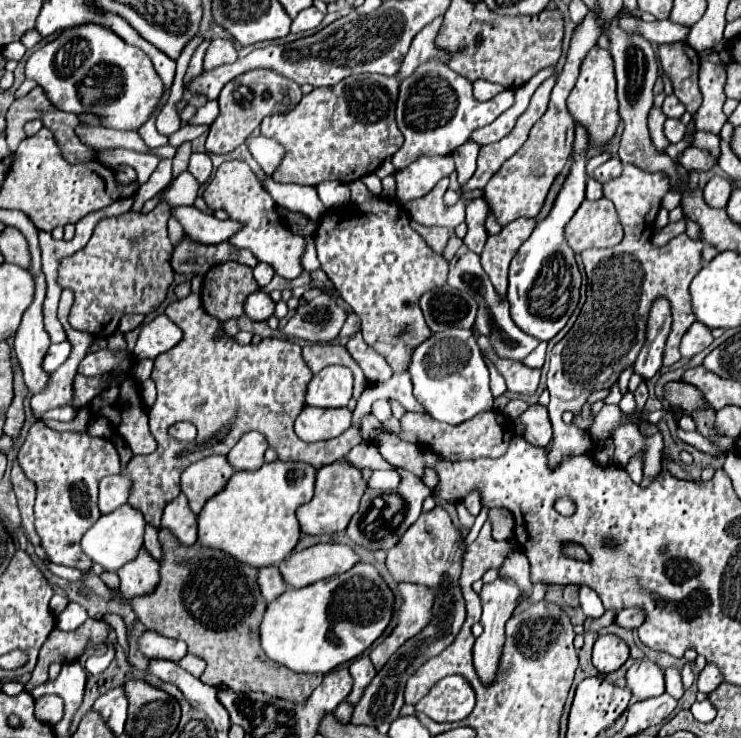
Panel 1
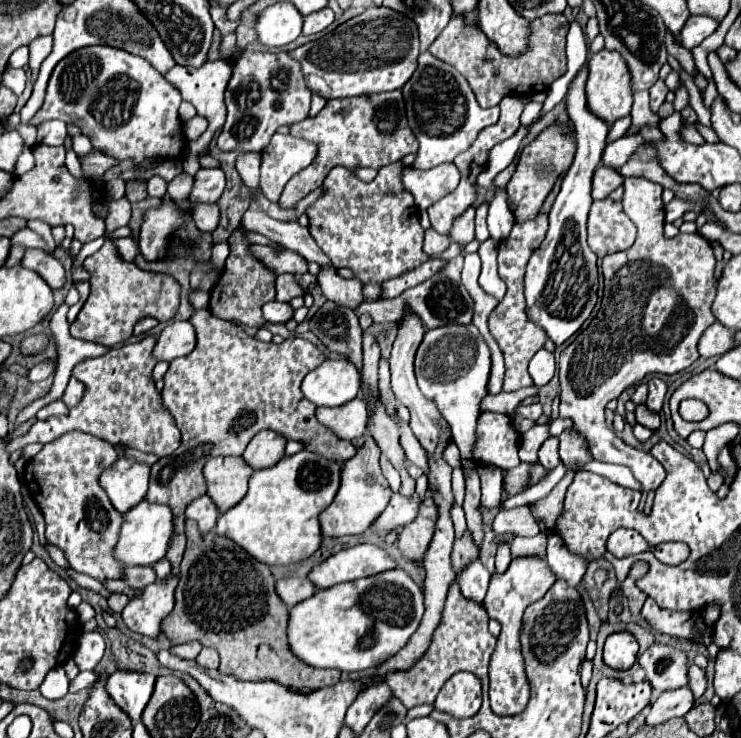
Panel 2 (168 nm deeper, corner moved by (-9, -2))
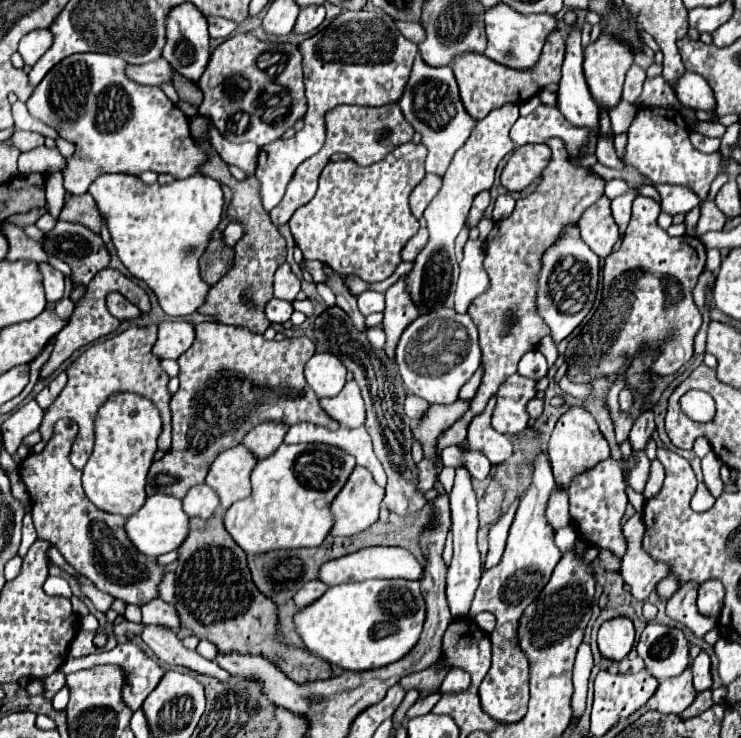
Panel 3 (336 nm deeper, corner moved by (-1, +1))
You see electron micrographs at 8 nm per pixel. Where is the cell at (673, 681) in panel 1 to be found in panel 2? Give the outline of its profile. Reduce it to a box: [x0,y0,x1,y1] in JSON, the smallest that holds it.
[688,663,706,699]

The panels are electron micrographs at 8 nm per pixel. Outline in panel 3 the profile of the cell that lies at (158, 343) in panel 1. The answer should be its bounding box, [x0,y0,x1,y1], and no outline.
[154,320,194,360]

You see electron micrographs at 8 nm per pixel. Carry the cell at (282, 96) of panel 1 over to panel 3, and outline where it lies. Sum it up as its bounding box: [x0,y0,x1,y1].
[198,34,306,144]

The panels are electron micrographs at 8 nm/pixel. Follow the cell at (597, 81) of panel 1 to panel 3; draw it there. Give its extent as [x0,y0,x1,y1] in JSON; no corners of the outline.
[584,34,634,110]

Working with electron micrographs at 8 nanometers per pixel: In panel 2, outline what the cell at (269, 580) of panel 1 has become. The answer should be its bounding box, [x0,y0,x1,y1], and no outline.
[276,577,314,607]

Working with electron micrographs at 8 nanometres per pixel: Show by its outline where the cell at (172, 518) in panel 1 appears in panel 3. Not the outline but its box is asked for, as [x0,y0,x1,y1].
[182,482,220,520]

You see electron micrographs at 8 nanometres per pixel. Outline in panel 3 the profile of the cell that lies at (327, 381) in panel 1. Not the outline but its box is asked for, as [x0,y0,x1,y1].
[304,352,346,398]

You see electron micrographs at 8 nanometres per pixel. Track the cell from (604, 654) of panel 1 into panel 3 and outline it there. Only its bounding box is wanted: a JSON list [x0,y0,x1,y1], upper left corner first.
[598,616,634,660]

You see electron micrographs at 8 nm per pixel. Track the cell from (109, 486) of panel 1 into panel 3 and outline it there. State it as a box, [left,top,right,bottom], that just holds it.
[82,392,162,516]

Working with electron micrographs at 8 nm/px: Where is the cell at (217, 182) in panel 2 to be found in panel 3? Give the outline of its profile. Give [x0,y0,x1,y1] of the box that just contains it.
[88,174,224,316]

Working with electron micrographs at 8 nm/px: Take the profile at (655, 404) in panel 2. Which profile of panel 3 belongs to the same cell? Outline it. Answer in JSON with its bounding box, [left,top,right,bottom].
[628,410,654,452]

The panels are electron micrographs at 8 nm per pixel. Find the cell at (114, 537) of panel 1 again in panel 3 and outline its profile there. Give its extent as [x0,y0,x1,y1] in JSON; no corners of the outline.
[126,494,190,556]

